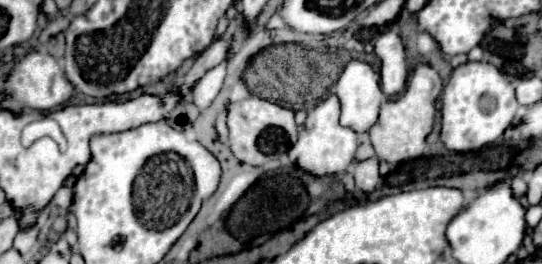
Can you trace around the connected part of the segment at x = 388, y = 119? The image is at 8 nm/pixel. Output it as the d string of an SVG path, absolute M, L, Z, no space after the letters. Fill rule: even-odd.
M418 63L412 71L404 93L390 97L380 107L378 121L370 127L370 141L376 149L378 159L398 163L424 155L426 135L432 131L434 115L436 115L436 99L442 93L442 79L434 67L428 63Z

